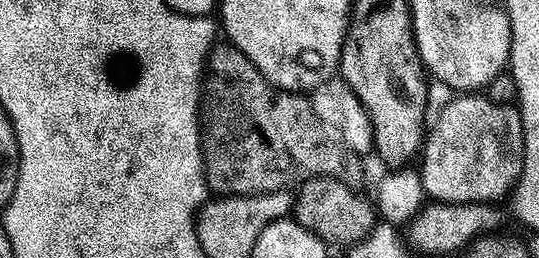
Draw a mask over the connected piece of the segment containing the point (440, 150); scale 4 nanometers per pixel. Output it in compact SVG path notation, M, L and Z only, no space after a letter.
M459 93L451 98L449 105L441 109L437 121L430 124L429 130L425 135L425 142L421 148L421 160L423 164L418 164L418 171L421 181L424 185L424 193L427 197L440 203L463 204L463 203L490 203L498 204L510 196L511 190L514 189L515 183L519 180L519 174L523 168L523 118L519 116L518 106L506 103L497 105L489 101L486 94L483 93Z

